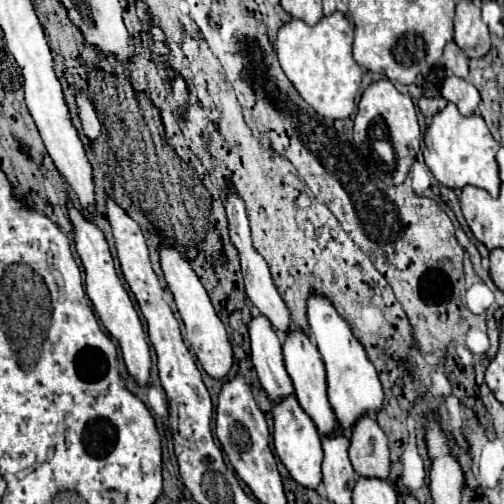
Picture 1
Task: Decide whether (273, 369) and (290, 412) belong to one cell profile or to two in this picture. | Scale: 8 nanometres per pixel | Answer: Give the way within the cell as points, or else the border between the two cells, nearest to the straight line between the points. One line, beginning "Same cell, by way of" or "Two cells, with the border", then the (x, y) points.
Two cells, with the border (273, 403), (275, 403), (276, 401), (280, 401), (280, 397), (285, 397), (288, 396), (290, 393), (294, 393)

